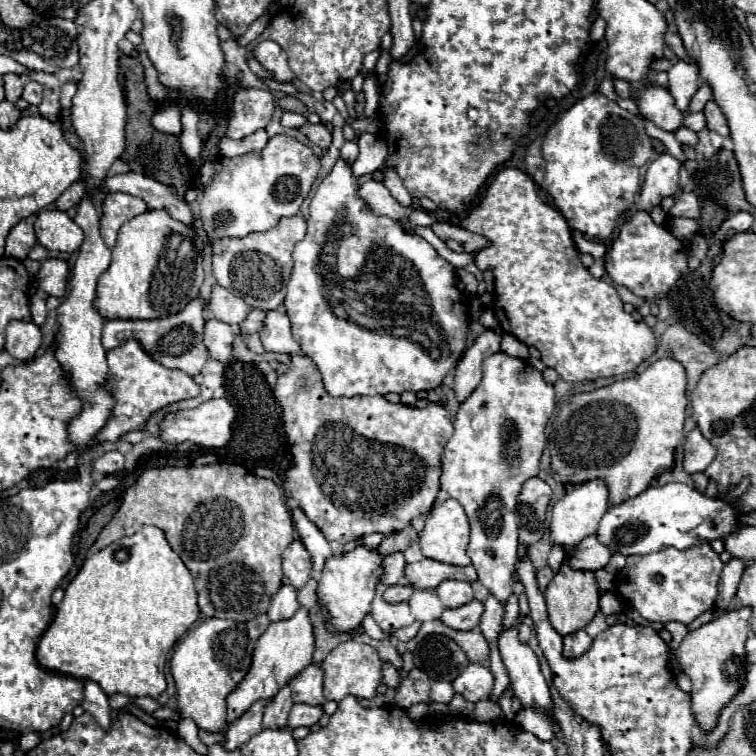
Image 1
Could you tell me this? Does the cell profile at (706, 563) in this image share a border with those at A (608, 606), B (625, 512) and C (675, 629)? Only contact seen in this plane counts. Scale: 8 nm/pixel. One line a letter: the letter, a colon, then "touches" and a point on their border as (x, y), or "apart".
A: touches (619, 595)
B: touches (666, 547)
C: touches (676, 621)

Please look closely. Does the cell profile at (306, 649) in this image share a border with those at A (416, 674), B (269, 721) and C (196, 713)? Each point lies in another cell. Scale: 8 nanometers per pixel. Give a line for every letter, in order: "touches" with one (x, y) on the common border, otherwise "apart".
A: apart
B: touches (279, 690)
C: touches (238, 684)

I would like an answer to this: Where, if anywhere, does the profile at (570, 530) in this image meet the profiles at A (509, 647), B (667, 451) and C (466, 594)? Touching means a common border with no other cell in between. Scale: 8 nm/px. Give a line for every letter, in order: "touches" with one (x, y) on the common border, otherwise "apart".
A: apart
B: touches (594, 479)
C: apart

